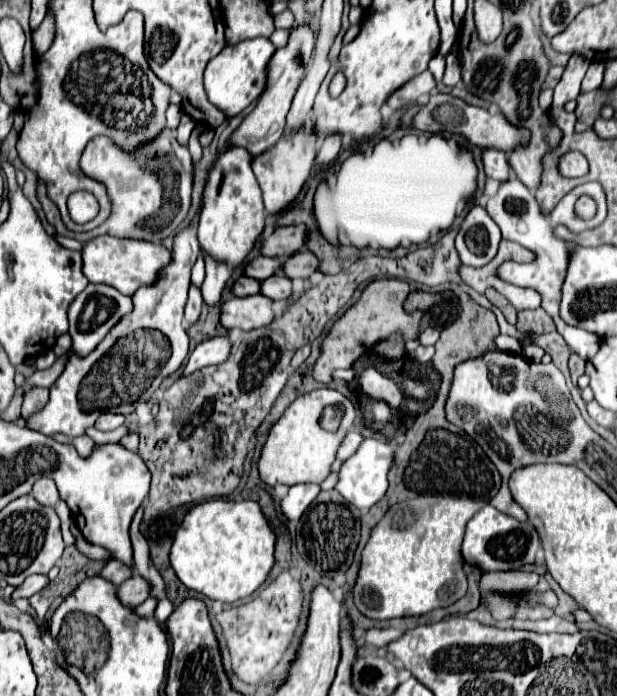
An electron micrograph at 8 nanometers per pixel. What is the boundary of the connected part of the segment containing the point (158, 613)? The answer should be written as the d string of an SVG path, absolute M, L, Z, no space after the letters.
M163 598L161 600L161 604L159 604L159 608L155 610L155 618L161 622L161 624L165 624L165 620L171 616L171 612L175 610L175 606L173 606L173 602L169 602L167 598Z

